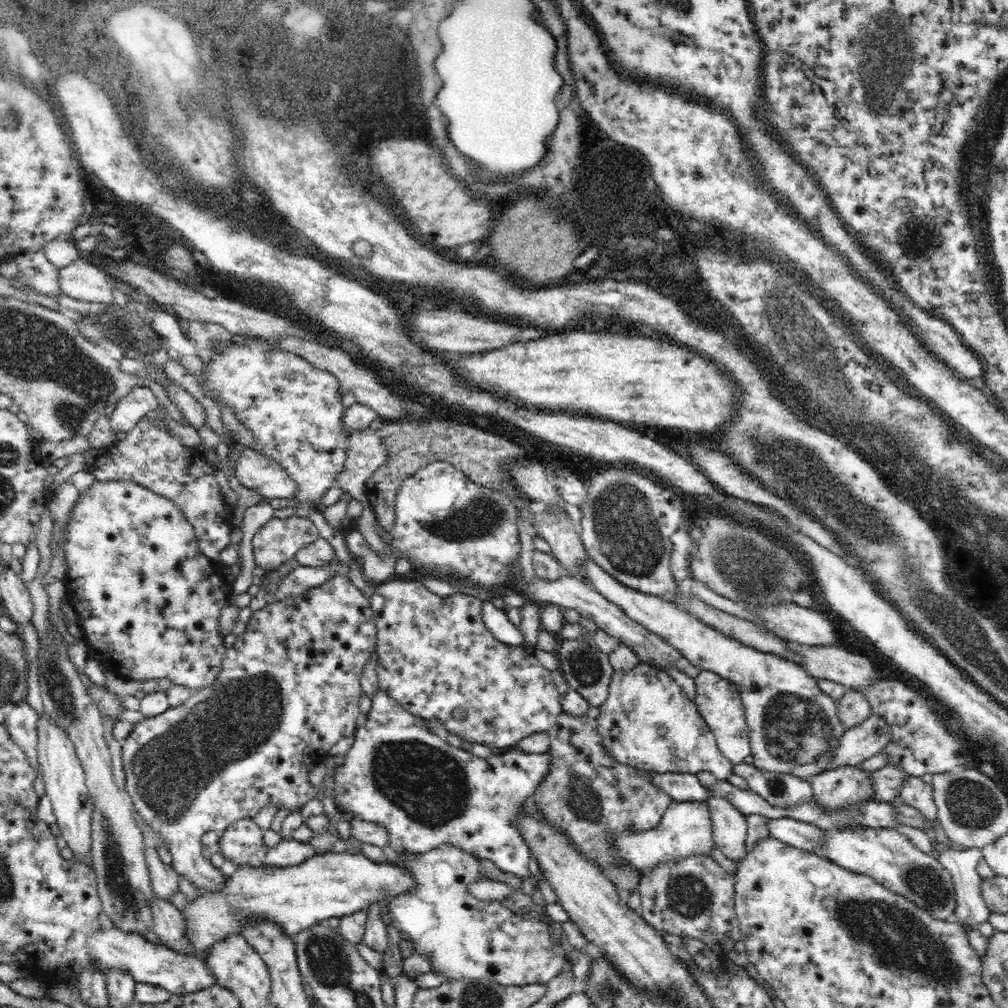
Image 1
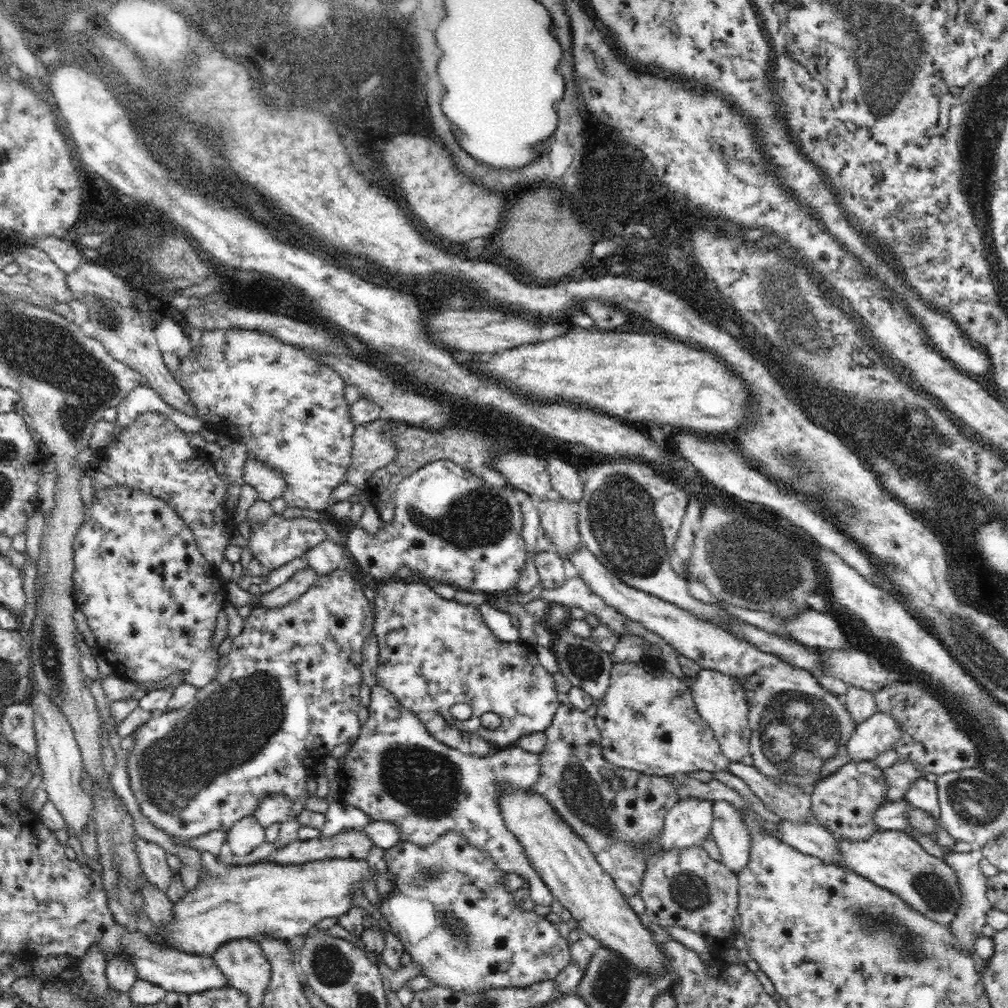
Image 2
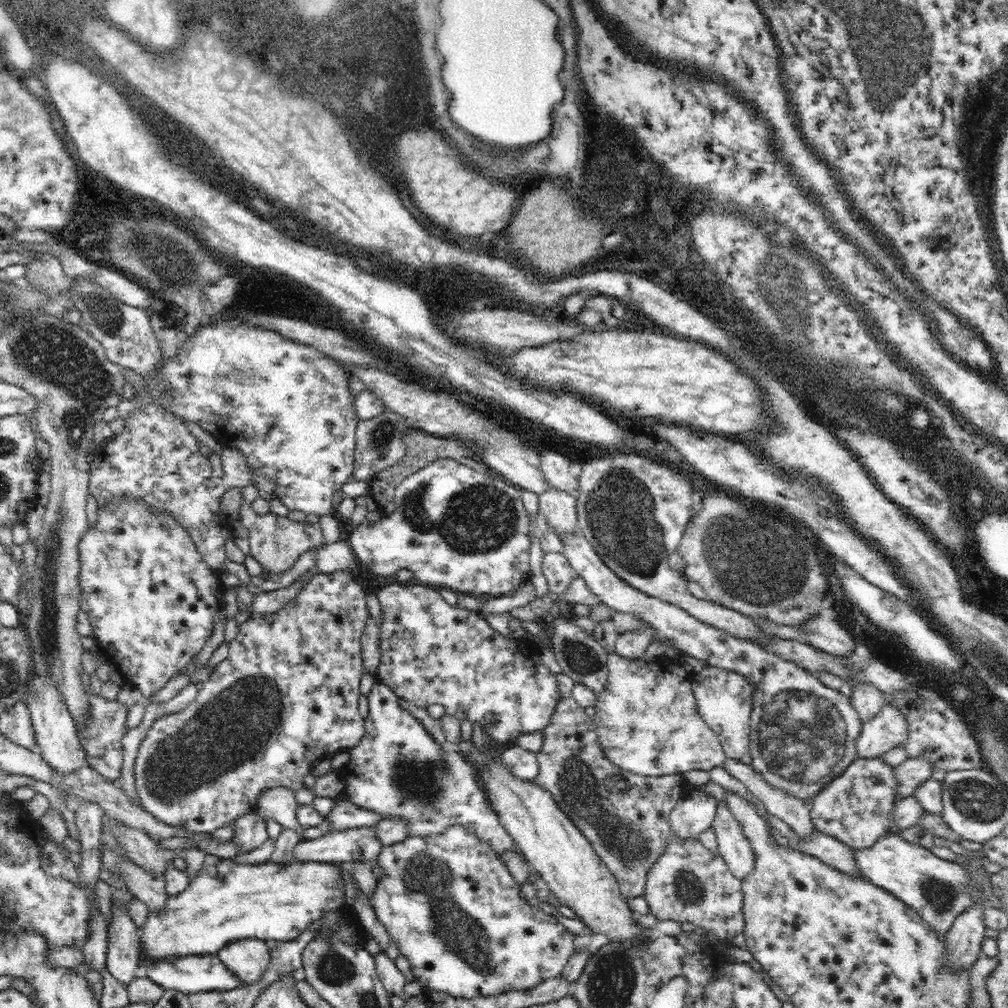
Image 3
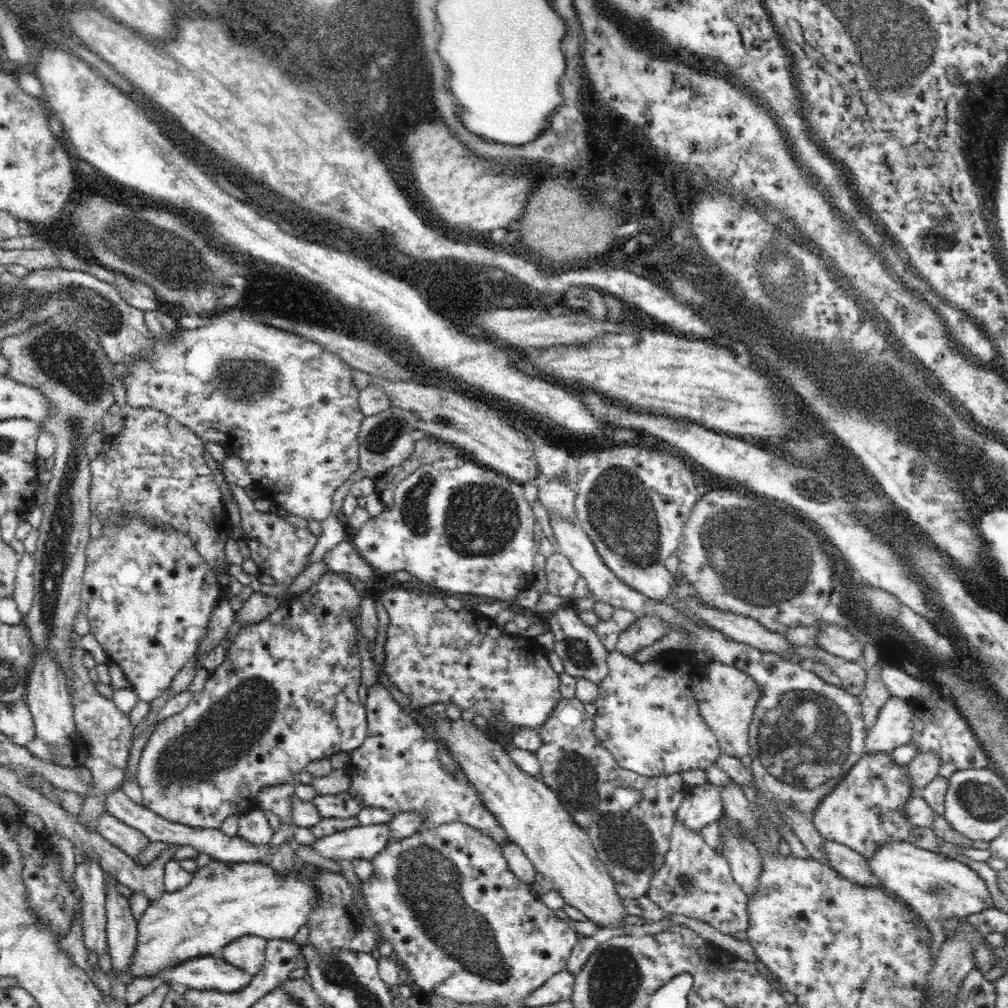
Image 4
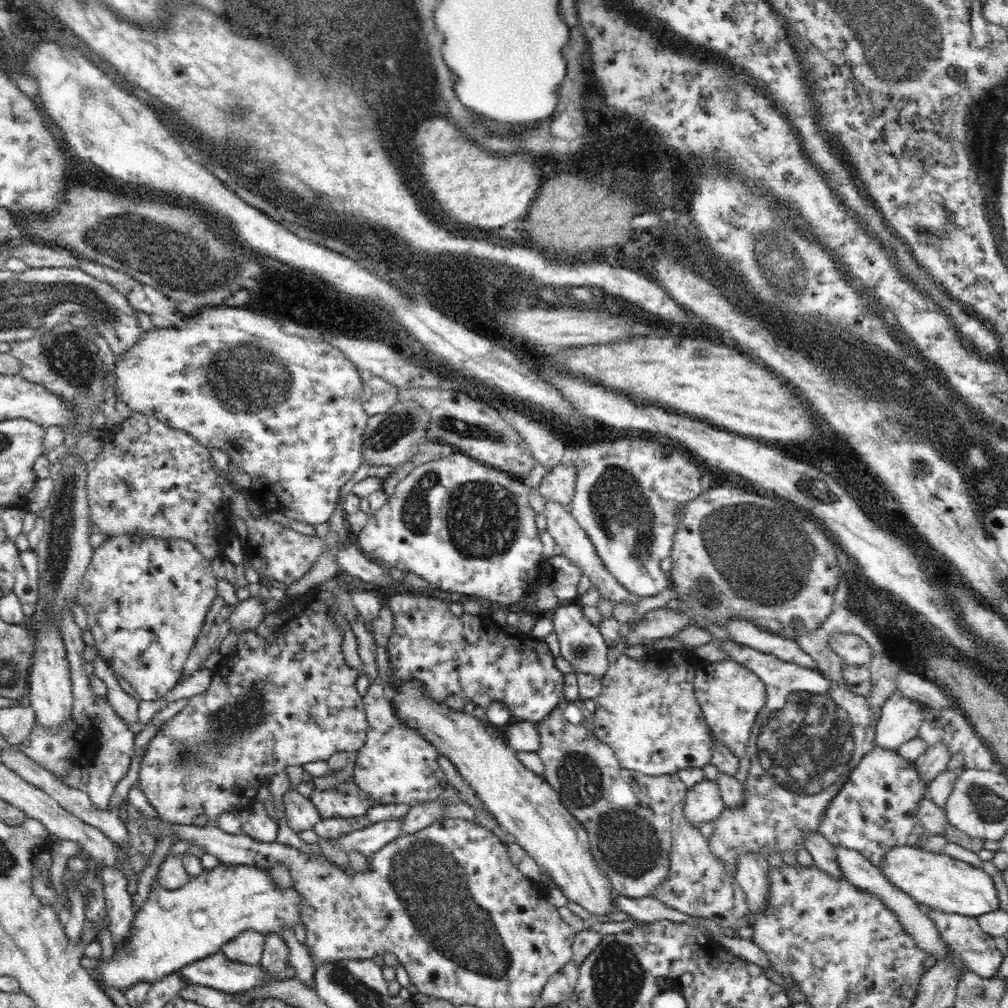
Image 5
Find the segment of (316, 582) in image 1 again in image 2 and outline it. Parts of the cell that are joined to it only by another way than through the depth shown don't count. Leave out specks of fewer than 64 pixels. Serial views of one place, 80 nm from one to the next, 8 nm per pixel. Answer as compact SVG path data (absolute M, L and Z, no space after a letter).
M312 568L297 572L286 584L271 590L271 592L259 594L254 601L254 606L270 610L286 606L290 601L300 598L304 592L307 592L306 590L314 582L315 575L316 572Z

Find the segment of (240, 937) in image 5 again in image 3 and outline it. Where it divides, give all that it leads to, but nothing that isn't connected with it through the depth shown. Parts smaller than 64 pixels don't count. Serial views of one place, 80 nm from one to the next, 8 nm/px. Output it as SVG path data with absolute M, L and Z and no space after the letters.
M254 937L229 942L217 953L222 962L242 978L244 984L256 982L268 964L268 942Z

